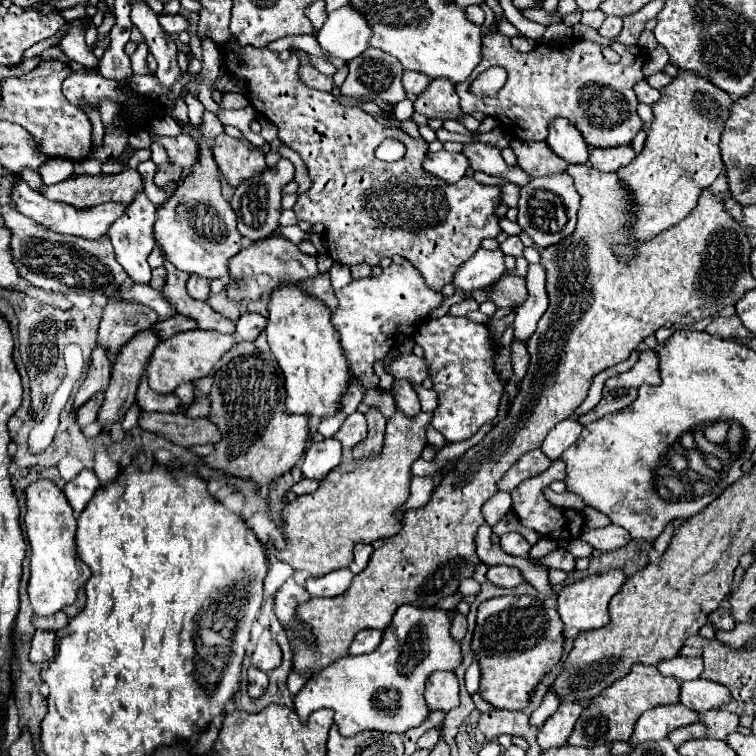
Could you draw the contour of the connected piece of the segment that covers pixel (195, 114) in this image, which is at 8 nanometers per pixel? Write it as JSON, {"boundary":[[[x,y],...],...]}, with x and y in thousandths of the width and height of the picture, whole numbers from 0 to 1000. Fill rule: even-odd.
{"boundary":[[[250,120],[247,122],[245,127],[245,135],[249,142],[249,153],[251,156],[251,161],[255,165],[265,164],[267,159],[267,153],[271,148],[271,143],[267,139],[267,136]]]}

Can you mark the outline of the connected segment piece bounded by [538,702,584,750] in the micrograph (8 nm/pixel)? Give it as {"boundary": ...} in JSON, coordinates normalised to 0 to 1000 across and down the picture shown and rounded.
{"boundary":[[[743,929],[741,937],[720,955],[720,960],[712,968],[712,984],[725,989],[738,989],[749,984],[749,976],[754,974],[757,963],[772,937],[765,929]]]}

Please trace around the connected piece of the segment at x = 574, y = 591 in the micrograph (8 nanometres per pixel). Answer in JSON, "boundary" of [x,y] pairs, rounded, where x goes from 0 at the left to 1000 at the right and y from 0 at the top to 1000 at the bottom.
{"boundary":[[[810,751],[810,754],[799,754],[794,759],[783,759],[783,762],[772,762],[762,770],[749,772],[741,783],[738,783],[738,812],[746,823],[746,831],[757,831],[757,833],[788,833],[796,831],[807,823],[807,794],[810,788],[820,780],[820,775],[828,770],[828,759],[820,751]]]}

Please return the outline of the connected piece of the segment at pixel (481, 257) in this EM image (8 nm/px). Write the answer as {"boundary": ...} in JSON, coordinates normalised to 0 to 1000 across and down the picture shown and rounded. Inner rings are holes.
{"boundary":[[[632,331],[619,347],[608,352],[601,365],[603,384],[630,384],[659,370],[669,360],[664,331]]]}

